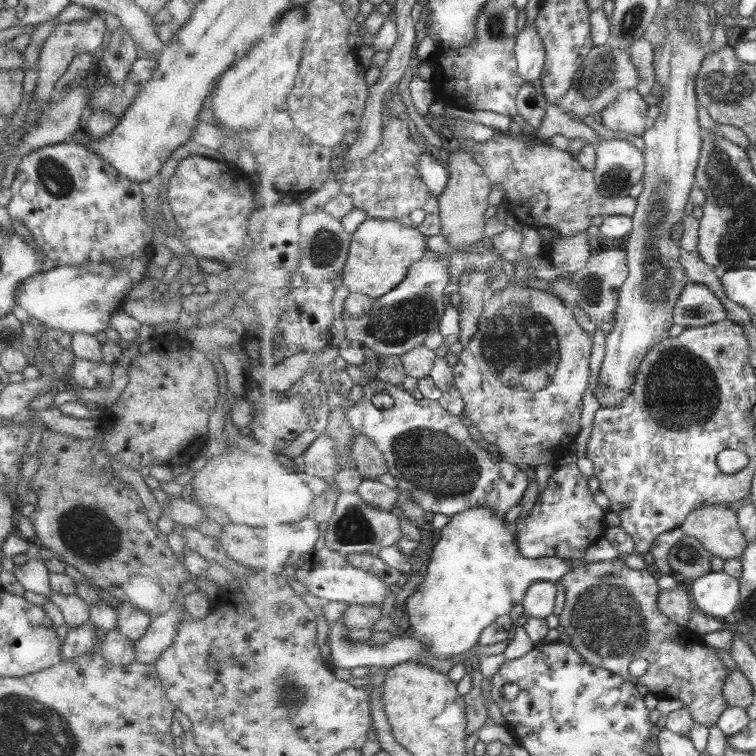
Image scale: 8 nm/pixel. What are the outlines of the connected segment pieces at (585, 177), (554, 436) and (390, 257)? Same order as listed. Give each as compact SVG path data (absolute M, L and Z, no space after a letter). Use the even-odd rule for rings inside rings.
M496 131L491 140L473 145L470 152L483 167L491 185L503 189L509 219L522 226L537 230L549 227L559 231L563 238L573 237L595 224L599 216L633 218L637 210L637 198L601 196L594 171L586 169L571 152L555 148L549 140L541 140L536 134L513 135Z
M507 286L503 290L490 293L486 299L483 316L479 320L479 331L475 337L464 346L463 351L458 355L458 361L454 366L454 384L461 392L466 407L464 415L469 418L481 432L483 438L498 448L498 454L505 462L518 466L535 467L547 462L556 461L565 456L567 449L575 443L575 438L581 430L581 414L583 414L583 396L591 386L591 350L593 350L593 338L591 334L577 324L577 318L573 315L572 308L558 296L549 290L535 289L534 286L522 286L521 288Z
M365 220L355 235L351 236L351 242L342 282L351 294L363 293L374 299L397 288L407 278L410 267L430 253L427 236L415 226L406 226L397 220Z

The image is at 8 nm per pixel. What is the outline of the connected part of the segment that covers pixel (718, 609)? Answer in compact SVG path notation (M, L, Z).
M711 571L693 582L693 602L704 613L725 620L738 607L741 600L740 586L740 579L723 571Z

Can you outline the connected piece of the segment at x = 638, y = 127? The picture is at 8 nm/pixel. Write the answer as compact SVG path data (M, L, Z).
M637 89L626 90L602 110L602 125L609 131L620 130L627 132L630 137L642 137L650 127L647 106L647 102Z

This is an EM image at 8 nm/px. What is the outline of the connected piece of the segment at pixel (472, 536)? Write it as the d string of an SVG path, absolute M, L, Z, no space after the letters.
M475 507L468 508L466 511L458 512L457 515L453 515L451 522L441 530L441 538L433 546L432 557L428 563L428 570L422 583L419 583L415 592L407 598L405 602L405 623L404 630L407 632L407 635L415 636L420 641L423 641L429 648L429 652L433 654L433 658L438 658L438 660L447 660L447 658L452 658L454 655L468 653L475 645L479 644L480 636L483 634L483 631L488 626L491 626L495 620L500 616L508 615L517 604L523 604L527 591L533 583L538 583L539 581L547 582L558 582L569 572L571 569L577 567L571 567L567 565L567 562L551 562L546 558L527 558L523 556L521 549L519 548L518 538L516 534L511 532L509 529L509 524L505 522L503 516L499 516L495 511L492 511L489 507Z

